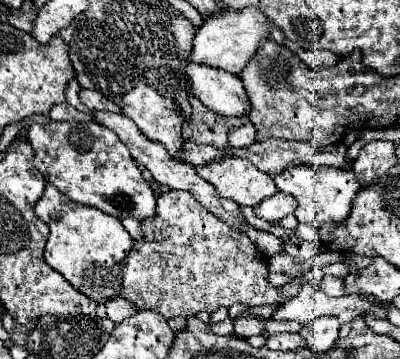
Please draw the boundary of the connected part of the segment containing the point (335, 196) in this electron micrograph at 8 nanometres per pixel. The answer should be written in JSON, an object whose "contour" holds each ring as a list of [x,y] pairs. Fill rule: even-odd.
{"contour":[[[297,165],[297,167],[289,167],[289,171],[279,171],[279,175],[273,175],[273,181],[279,191],[291,193],[297,199],[299,205],[293,215],[301,223],[309,223],[313,227],[319,227],[321,223],[327,221],[335,221],[335,223],[343,221],[345,215],[349,215],[351,211],[355,193],[361,189],[357,179],[353,179],[351,169],[335,169],[335,167]]]}

